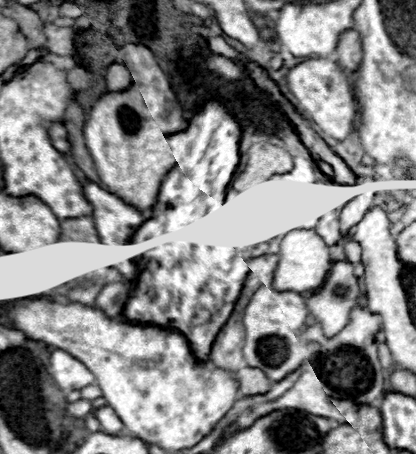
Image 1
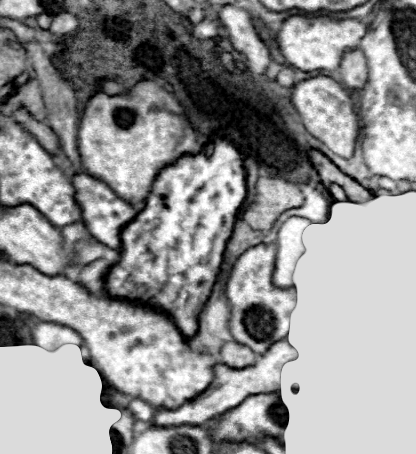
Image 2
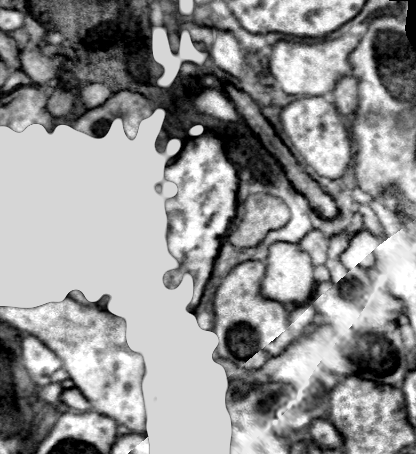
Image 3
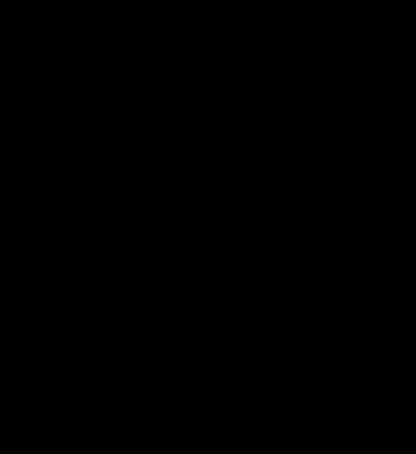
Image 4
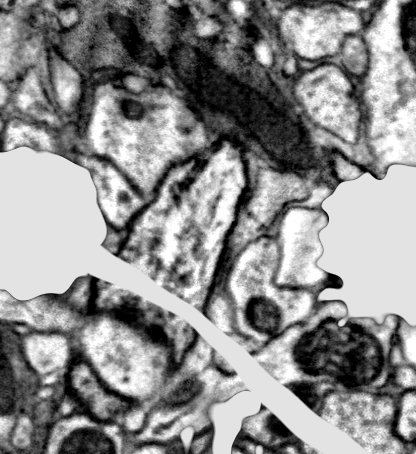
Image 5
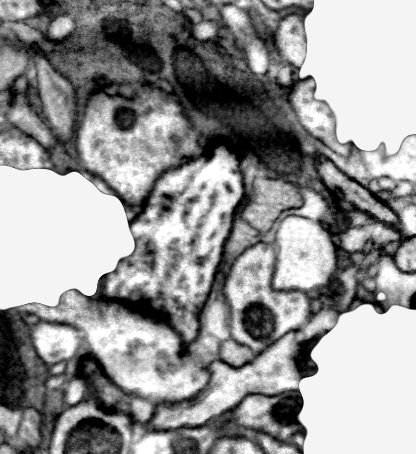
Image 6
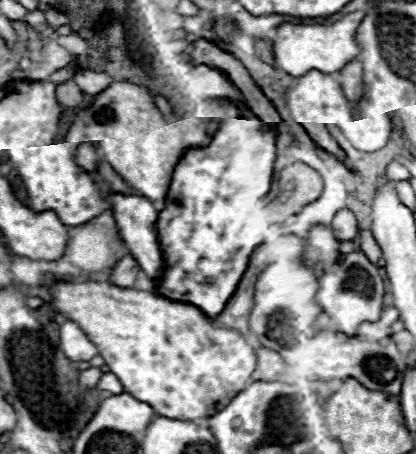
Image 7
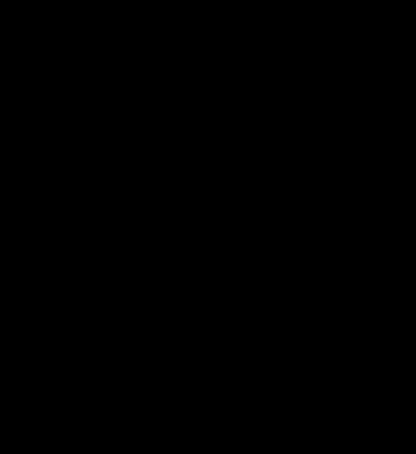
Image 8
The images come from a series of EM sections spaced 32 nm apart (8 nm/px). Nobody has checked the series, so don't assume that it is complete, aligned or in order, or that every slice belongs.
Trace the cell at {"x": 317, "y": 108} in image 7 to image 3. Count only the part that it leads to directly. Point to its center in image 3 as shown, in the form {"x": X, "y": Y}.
{"x": 318, "y": 132}

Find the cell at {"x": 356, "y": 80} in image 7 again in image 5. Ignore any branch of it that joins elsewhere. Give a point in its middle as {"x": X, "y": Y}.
{"x": 355, "y": 58}

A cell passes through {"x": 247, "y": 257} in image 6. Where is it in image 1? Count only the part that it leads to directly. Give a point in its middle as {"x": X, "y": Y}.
{"x": 279, "y": 343}

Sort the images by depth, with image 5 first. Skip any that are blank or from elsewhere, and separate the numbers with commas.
5, 6, 2, 1, 3, 7

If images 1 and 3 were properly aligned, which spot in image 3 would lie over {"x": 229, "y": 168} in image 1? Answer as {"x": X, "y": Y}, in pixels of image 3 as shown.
{"x": 224, "y": 217}

